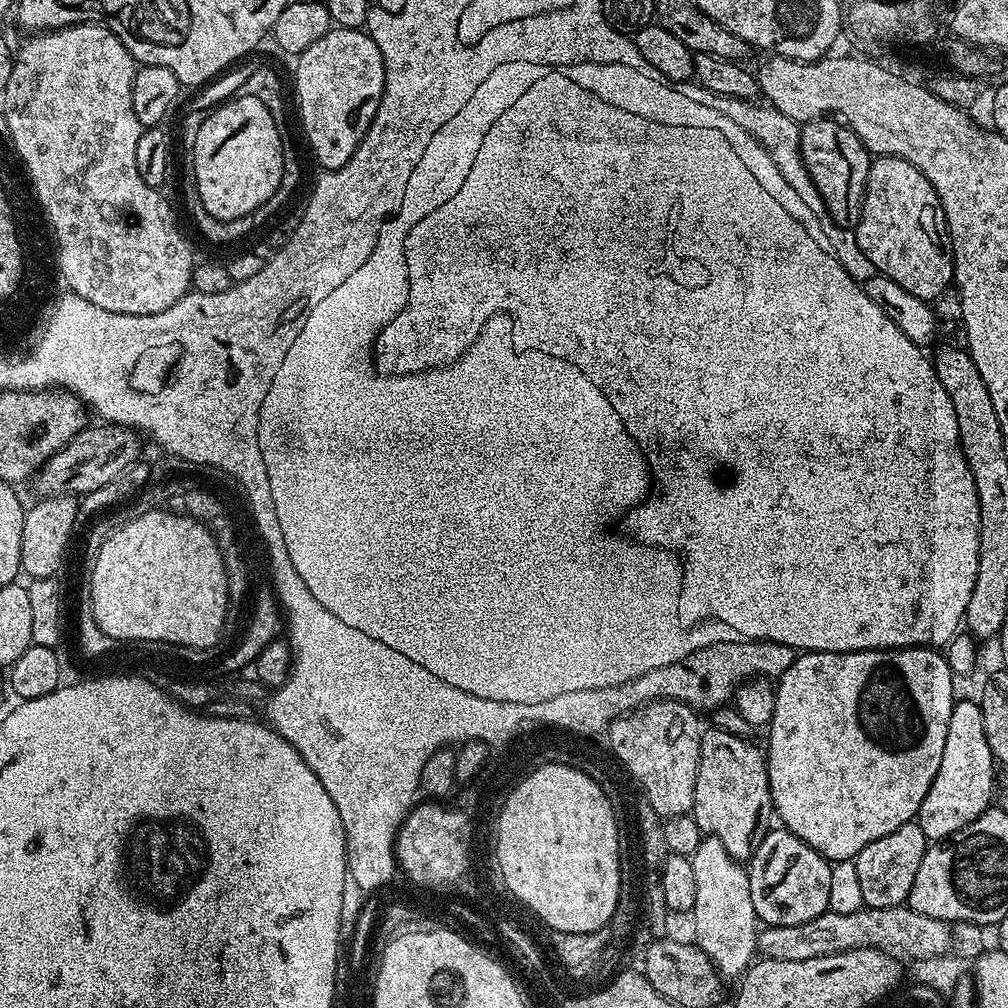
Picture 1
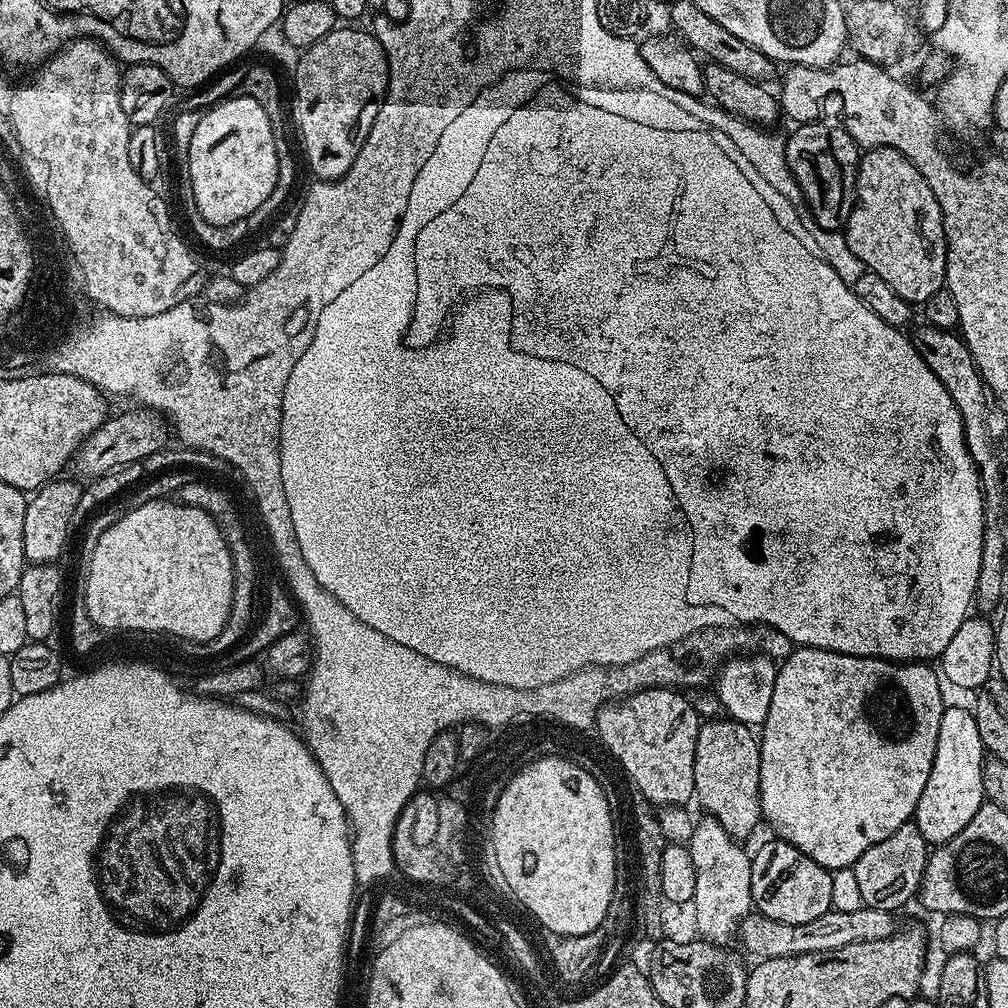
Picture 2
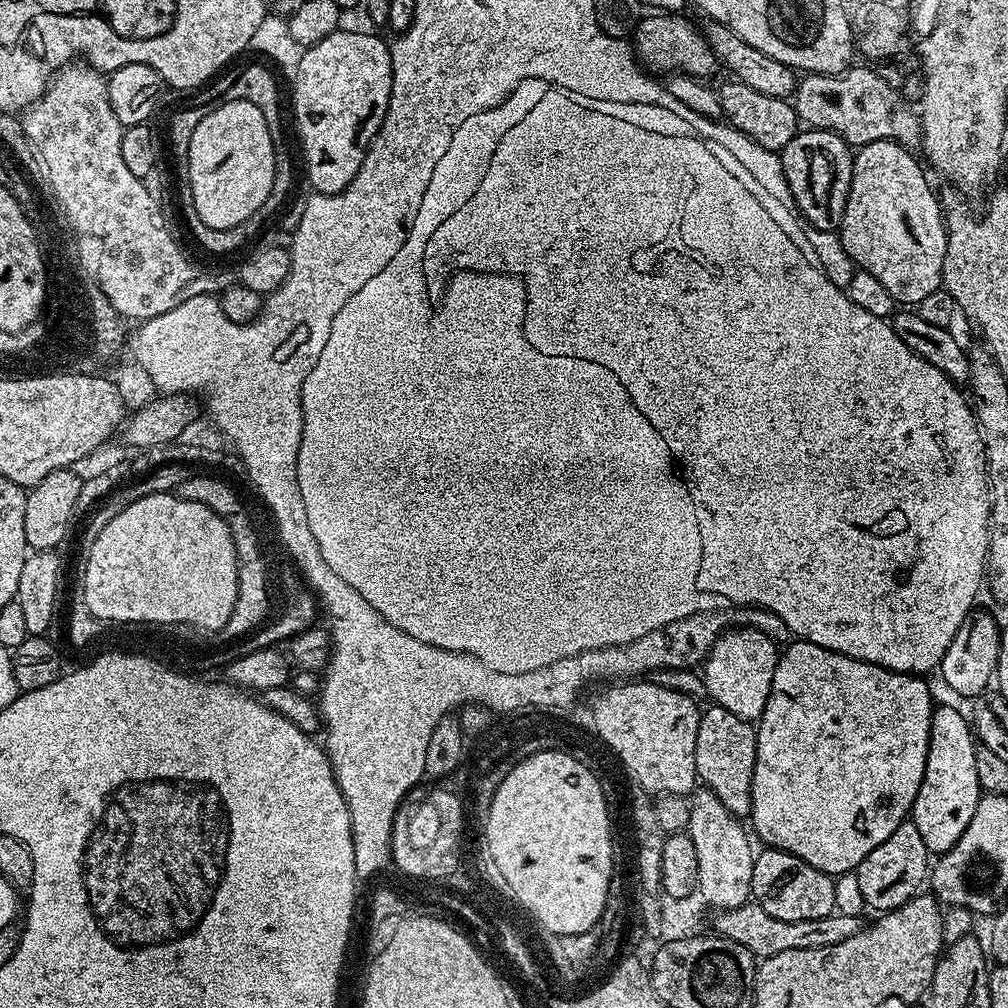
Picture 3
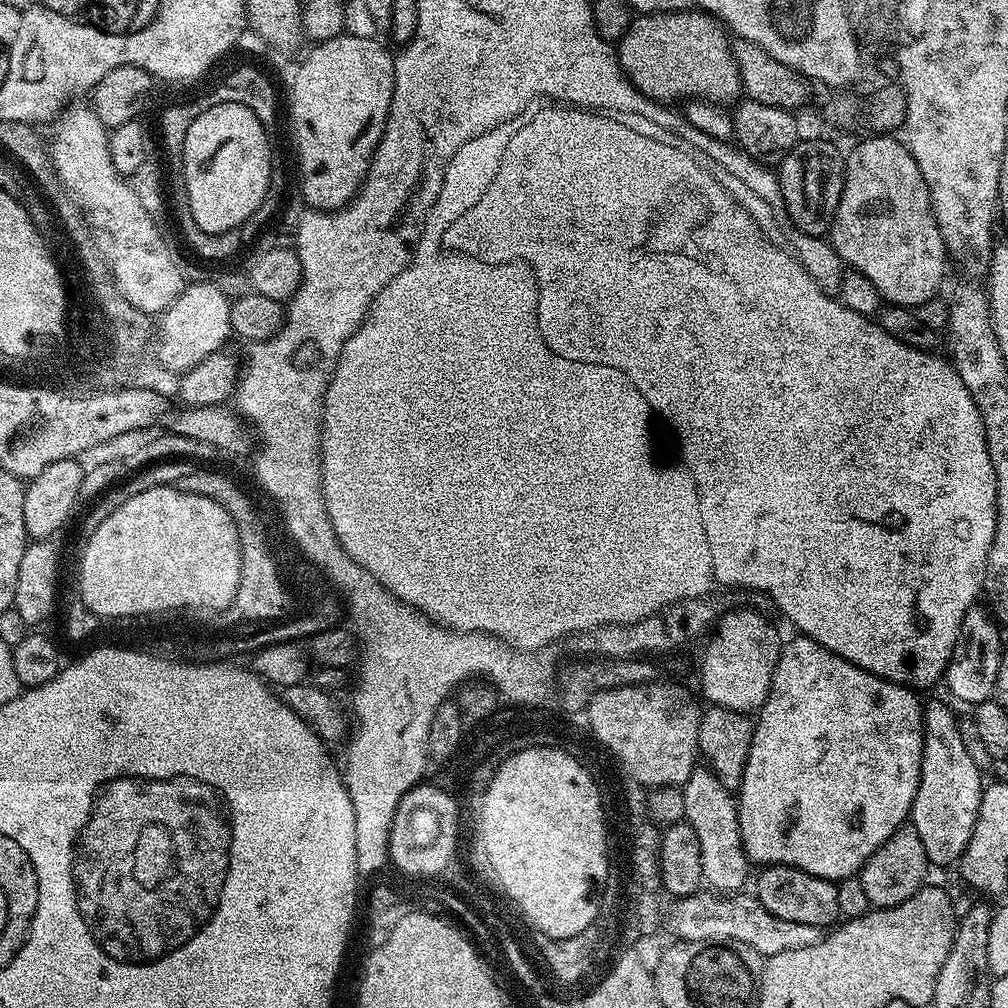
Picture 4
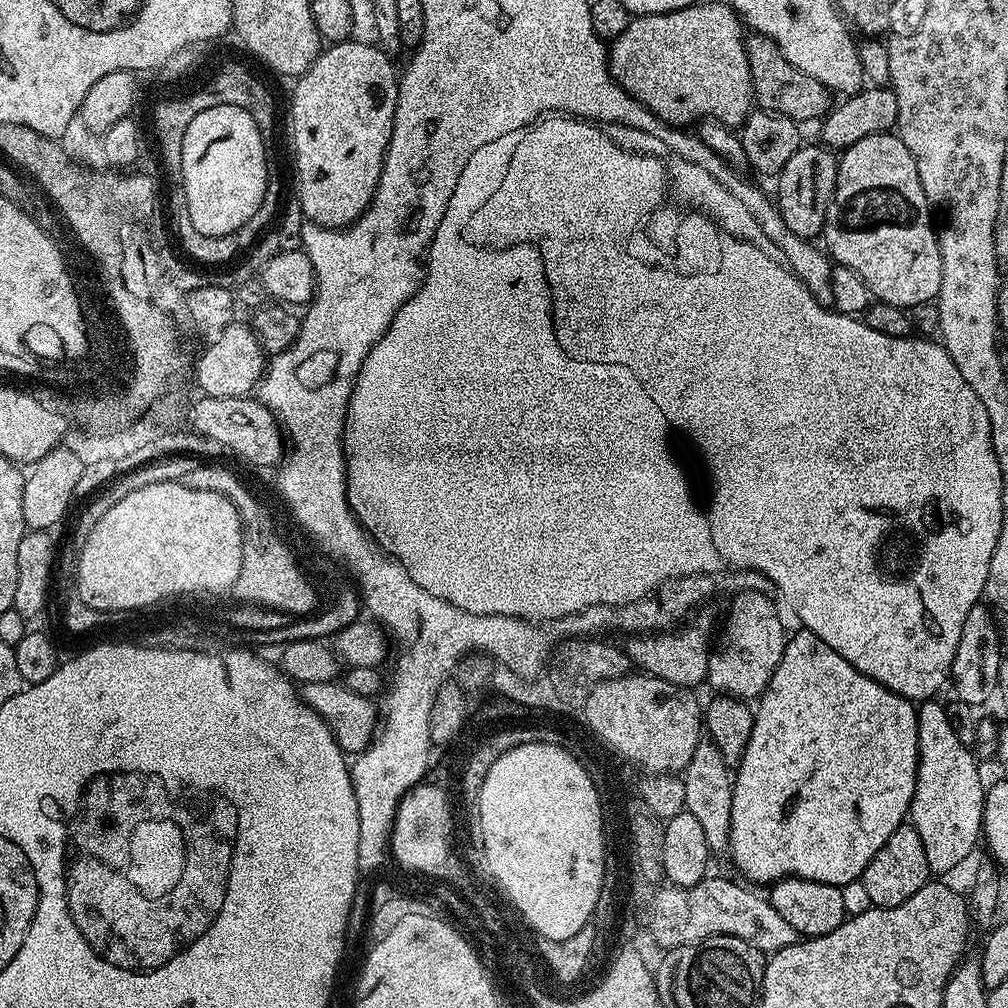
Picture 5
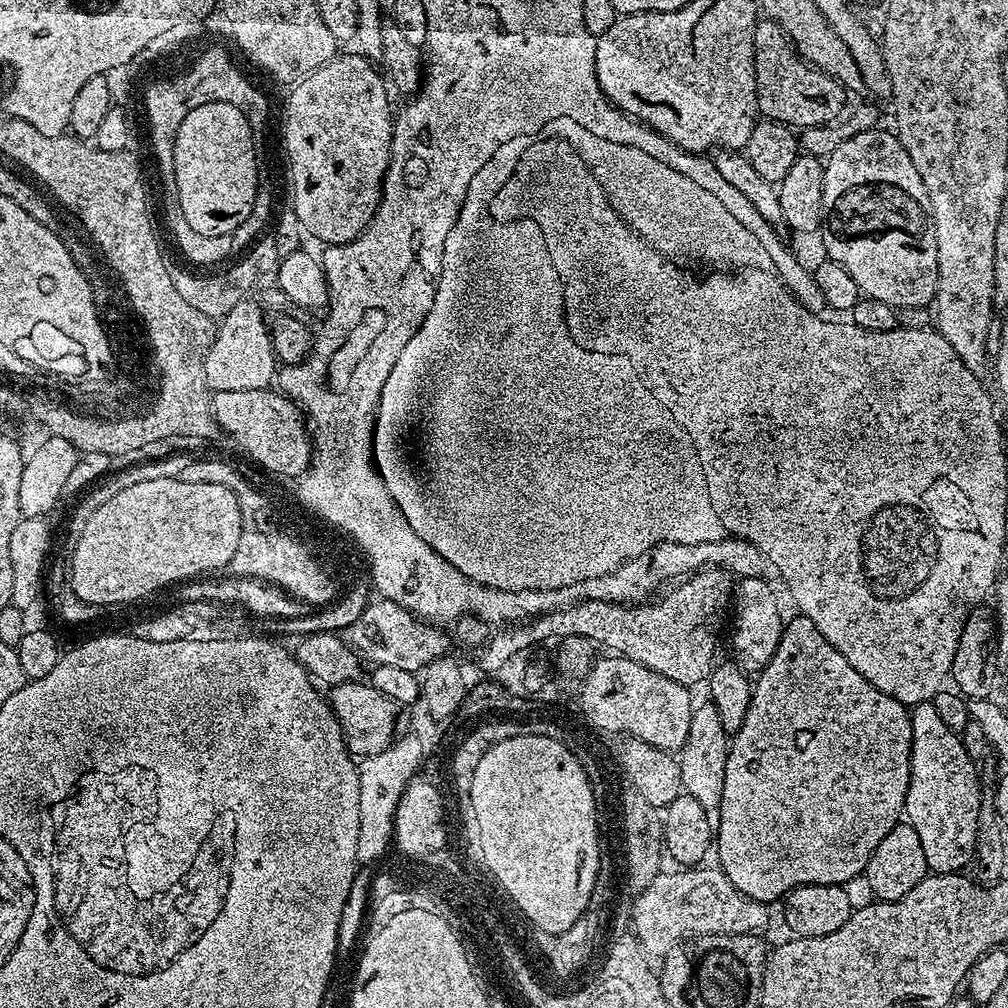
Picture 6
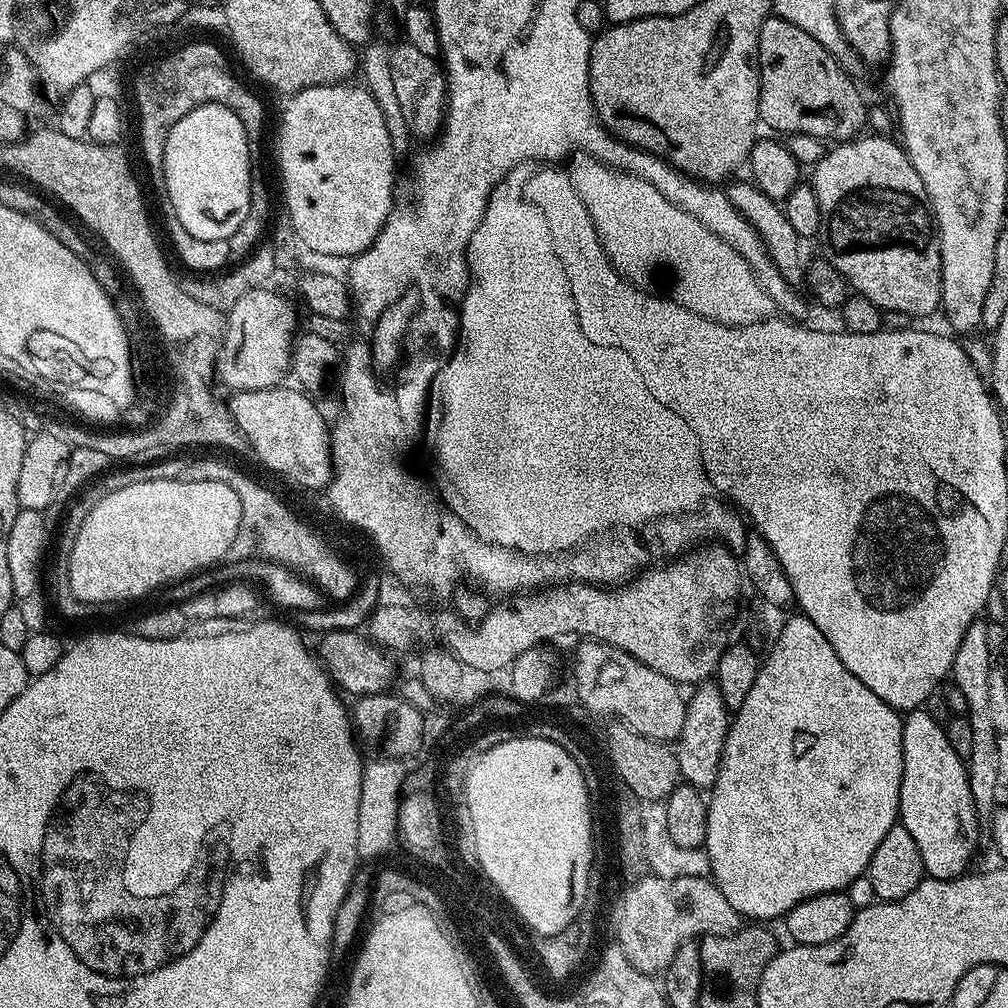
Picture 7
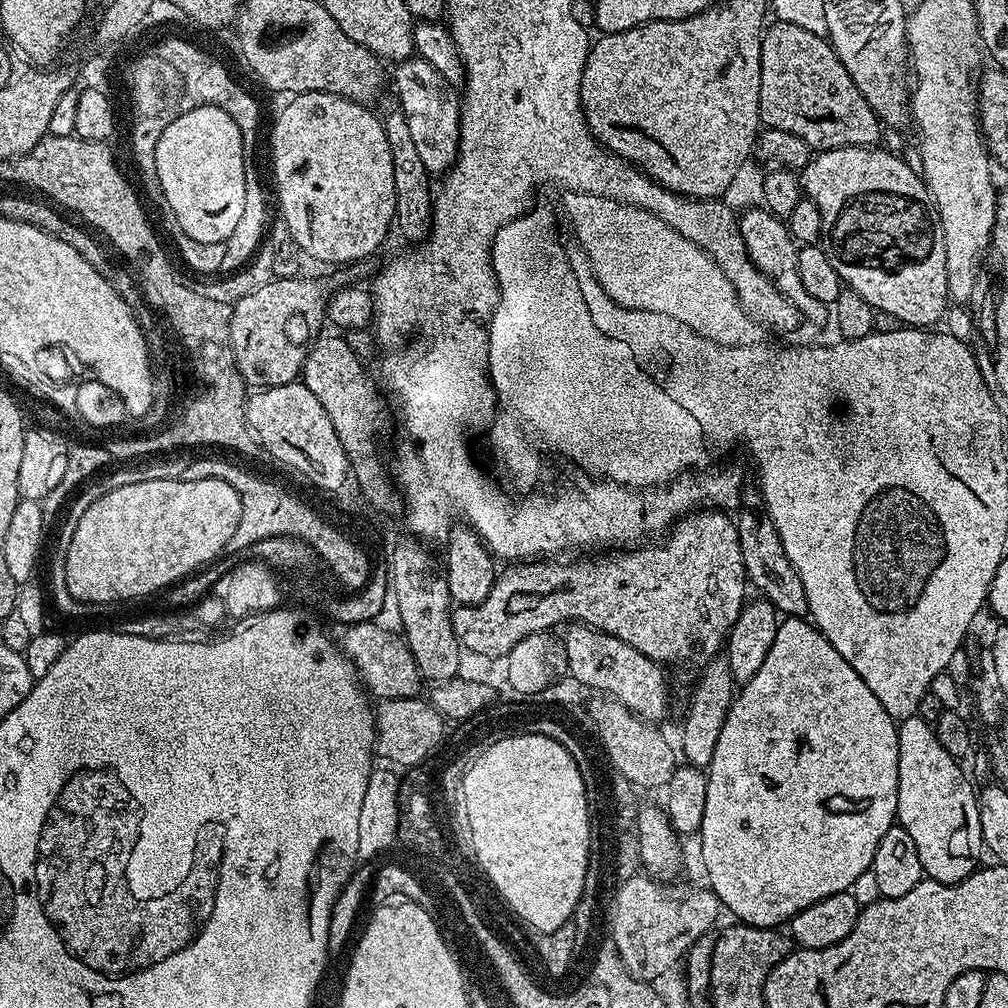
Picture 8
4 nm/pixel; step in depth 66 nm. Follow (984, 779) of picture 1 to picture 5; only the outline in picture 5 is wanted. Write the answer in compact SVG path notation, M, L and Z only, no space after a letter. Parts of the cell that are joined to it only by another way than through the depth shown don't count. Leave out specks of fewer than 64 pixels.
M939 699L925 700L917 707L918 718L918 770L914 798L910 805L910 823L918 830L918 838L922 838L922 846L926 850L926 862L929 873L952 872L972 852L976 840L981 839L984 822L985 781L980 781L980 768L973 749L960 741L958 734L950 727L946 718L946 707L939 704Z

